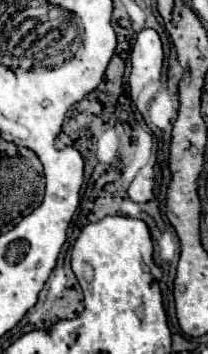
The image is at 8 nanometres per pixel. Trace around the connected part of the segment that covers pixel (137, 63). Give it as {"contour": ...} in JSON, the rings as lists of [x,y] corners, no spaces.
{"contour":[[[145,28],[137,34],[137,42],[131,52],[131,76],[129,84],[131,88],[145,88],[145,82],[159,80],[161,70],[163,70],[163,44],[159,34],[153,28]]]}

